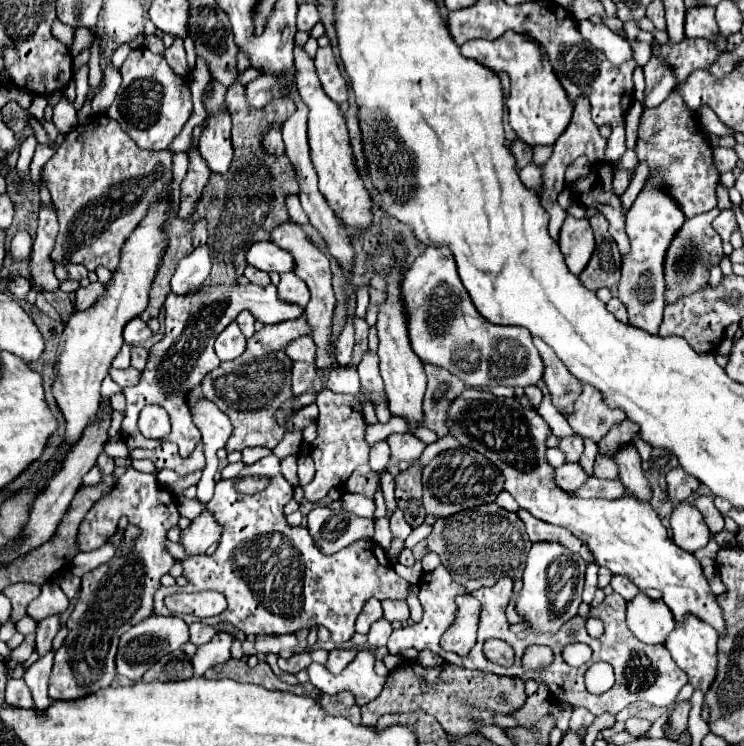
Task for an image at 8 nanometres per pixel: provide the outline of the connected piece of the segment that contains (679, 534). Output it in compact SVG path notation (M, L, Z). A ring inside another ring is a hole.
M676 504L670 516L672 540L688 552L704 548L710 540L710 530L694 504Z

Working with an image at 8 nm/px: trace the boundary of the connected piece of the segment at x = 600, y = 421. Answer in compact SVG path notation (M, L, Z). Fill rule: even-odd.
M584 382L582 394L576 398L568 422L576 434L598 442L610 430L610 424L620 424L624 418L626 416L620 408L610 408L604 402L602 392Z

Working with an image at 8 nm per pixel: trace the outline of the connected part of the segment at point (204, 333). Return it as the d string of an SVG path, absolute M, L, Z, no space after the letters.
M246 284L246 286L204 286L204 290L198 290L190 296L176 296L168 294L164 310L166 310L166 334L164 338L154 344L148 356L148 364L142 372L142 380L138 386L124 388L126 396L126 416L122 420L122 438L128 449L154 449L162 440L144 438L138 432L136 420L146 404L160 404L172 420L172 432L167 436L168 442L178 444L180 456L188 458L196 444L200 442L200 432L192 424L190 406L186 402L186 394L202 384L204 376L212 372L220 360L214 352L214 340L216 336L242 312L250 310L256 320L262 324L278 324L284 320L296 320L304 314L304 308L298 304L290 304L278 298L276 286L258 286L258 284Z

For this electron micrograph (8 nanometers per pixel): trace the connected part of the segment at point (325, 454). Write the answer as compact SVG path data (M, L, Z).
M360 388L360 394L356 394L356 396L334 394L330 390L324 390L318 394L318 400L316 400L316 406L320 408L318 438L312 442L312 458L314 458L314 466L316 466L316 476L310 484L302 486L306 500L318 502L318 500L326 498L330 488L342 486L360 464L368 462L368 456L366 456L368 442L364 438L366 422L364 422L364 414L362 414L366 402L374 404L370 394L364 392L362 388Z

